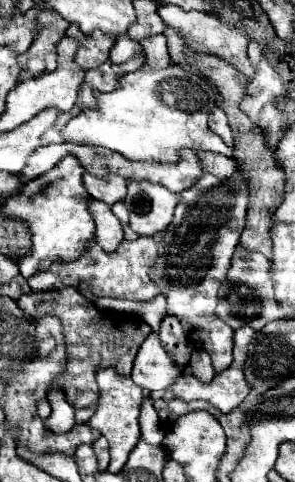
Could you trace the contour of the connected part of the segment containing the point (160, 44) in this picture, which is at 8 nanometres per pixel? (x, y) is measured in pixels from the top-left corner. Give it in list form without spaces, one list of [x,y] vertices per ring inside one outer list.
[[[163,34],[151,36],[141,40],[141,44],[145,44],[145,52],[149,54],[149,66],[165,66],[165,62],[169,62],[169,52],[167,52],[167,38]]]

